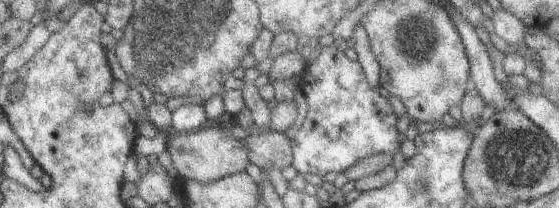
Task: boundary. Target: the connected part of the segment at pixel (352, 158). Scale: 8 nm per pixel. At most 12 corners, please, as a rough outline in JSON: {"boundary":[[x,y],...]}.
{"boundary":[[333,44],[305,65],[290,165],[322,177],[401,142],[388,100]]}

